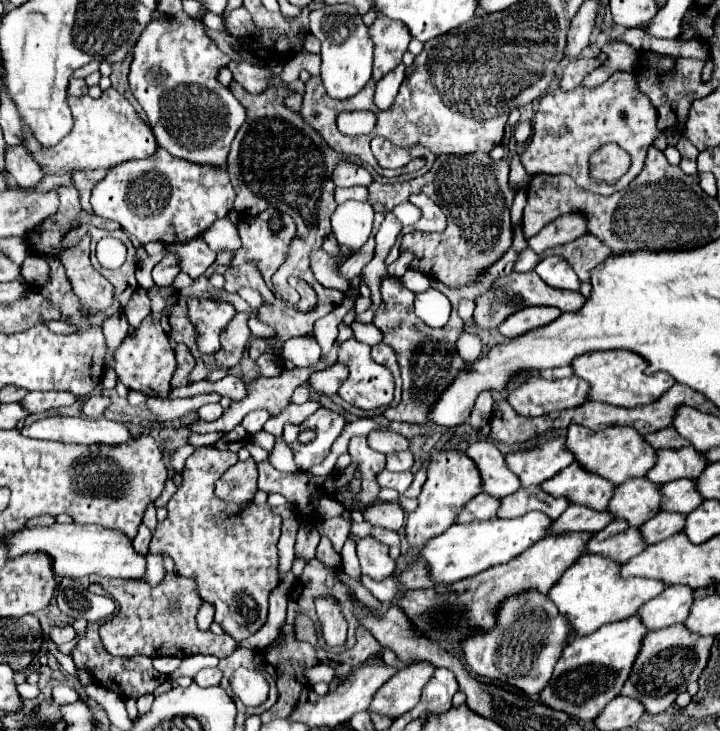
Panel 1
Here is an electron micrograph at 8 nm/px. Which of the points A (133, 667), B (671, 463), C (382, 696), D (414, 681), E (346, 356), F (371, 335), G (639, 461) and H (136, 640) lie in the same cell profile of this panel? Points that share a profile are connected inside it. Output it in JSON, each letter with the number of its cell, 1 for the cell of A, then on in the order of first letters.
{"A":1,"B":2,"C":3,"D":3,"E":4,"F":5,"G":6,"H":7}

